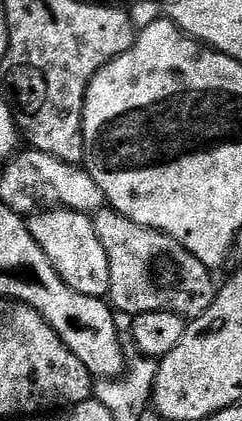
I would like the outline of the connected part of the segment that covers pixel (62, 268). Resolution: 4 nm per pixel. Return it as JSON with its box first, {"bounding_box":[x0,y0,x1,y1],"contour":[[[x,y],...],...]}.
{"bounding_box":[27,208,111,297],"contour":[[[50,208],[28,217],[27,223],[31,238],[39,242],[43,254],[47,254],[51,266],[71,290],[88,296],[108,297],[111,270],[107,266],[107,254],[103,254],[99,234],[95,234],[93,221],[86,213],[73,212],[70,208]]]}

